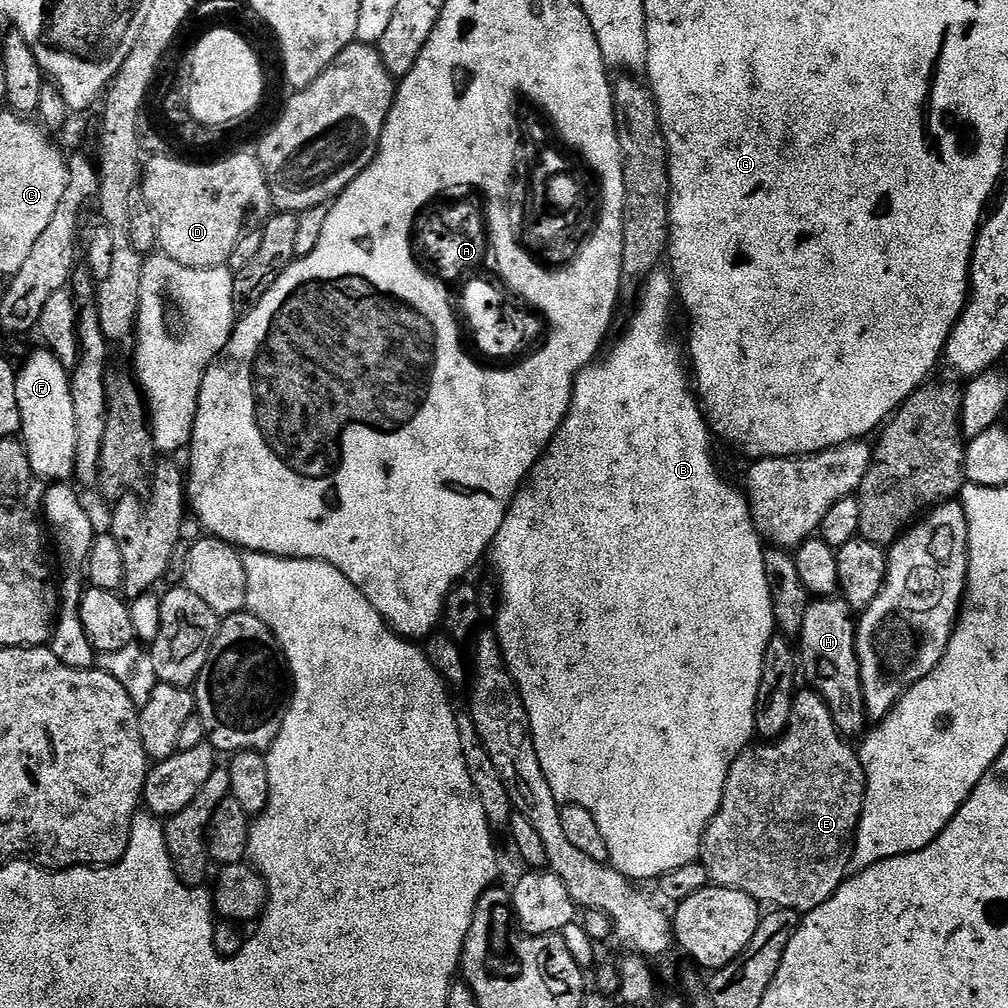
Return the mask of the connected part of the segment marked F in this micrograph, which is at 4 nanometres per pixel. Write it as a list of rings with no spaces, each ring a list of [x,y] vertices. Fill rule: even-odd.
[[[39,348],[17,371],[16,393],[20,431],[33,477],[43,482],[68,482],[75,468],[74,404],[69,369],[47,348]]]

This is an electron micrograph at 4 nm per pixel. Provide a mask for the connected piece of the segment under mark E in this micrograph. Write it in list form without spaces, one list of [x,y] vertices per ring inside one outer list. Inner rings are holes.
[[[815,690],[807,691],[797,691],[790,726],[784,731],[783,736],[777,736],[771,742],[753,743],[744,749],[744,752],[734,762],[734,766],[730,766],[726,778],[726,790],[722,794],[722,806],[718,814],[714,814],[706,830],[702,849],[704,869],[707,870],[709,881],[715,887],[742,890],[750,894],[750,898],[754,898],[761,906],[775,906],[801,914],[810,913],[818,906],[822,906],[822,902],[832,897],[848,879],[852,862],[852,846],[856,842],[856,827],[860,825],[860,815],[864,809],[864,771],[857,749],[851,748],[848,745],[851,743],[840,735],[838,726],[834,726],[834,718],[830,714],[828,703],[821,698],[820,693]]]

